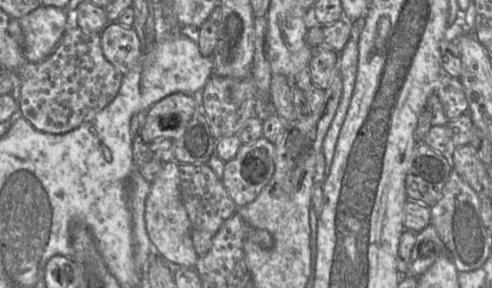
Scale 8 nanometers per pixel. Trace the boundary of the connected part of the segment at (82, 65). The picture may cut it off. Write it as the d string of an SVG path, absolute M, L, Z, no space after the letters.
M69 26L48 58L39 63L26 62L19 70L19 113L35 129L67 133L91 120L115 98L123 75L103 56L100 34Z

